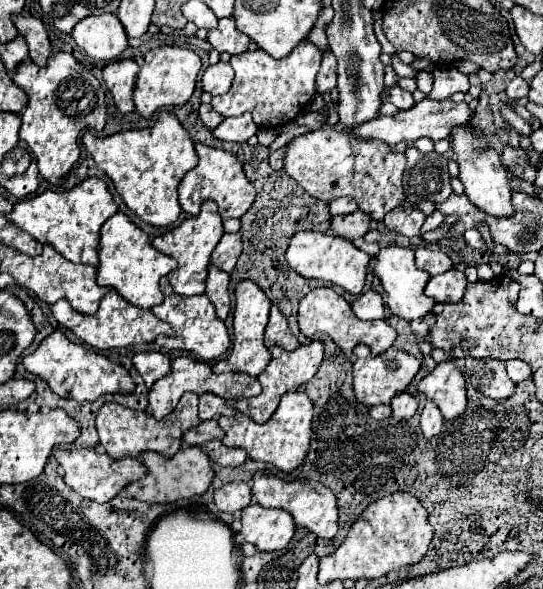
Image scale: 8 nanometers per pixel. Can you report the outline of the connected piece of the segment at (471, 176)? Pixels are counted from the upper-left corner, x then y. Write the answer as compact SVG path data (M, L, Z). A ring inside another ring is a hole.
M458 127L456 131L452 131L452 147L458 153L460 181L464 183L464 193L480 211L494 217L508 217L512 215L512 187L508 181L508 173L500 163L500 155L490 147L480 147L478 141L480 137L474 135L472 127Z

